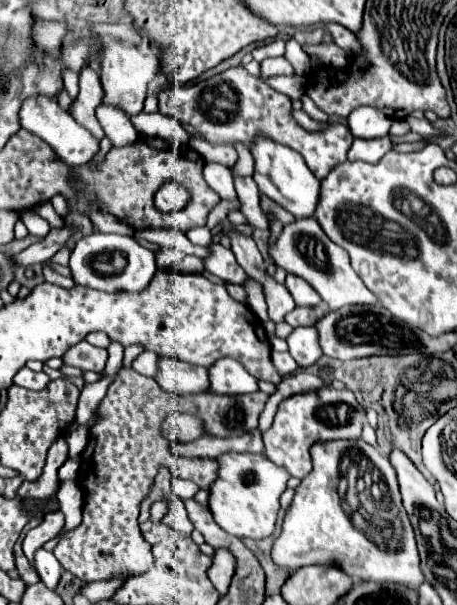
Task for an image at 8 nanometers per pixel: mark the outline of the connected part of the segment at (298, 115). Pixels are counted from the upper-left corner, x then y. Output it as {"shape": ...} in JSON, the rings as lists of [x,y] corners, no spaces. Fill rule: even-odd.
{"shape":[[[294,111],[294,119],[306,129],[306,131],[314,131],[314,133],[318,133],[318,129],[326,129],[326,121],[316,121],[316,119],[312,119],[306,111]]]}

